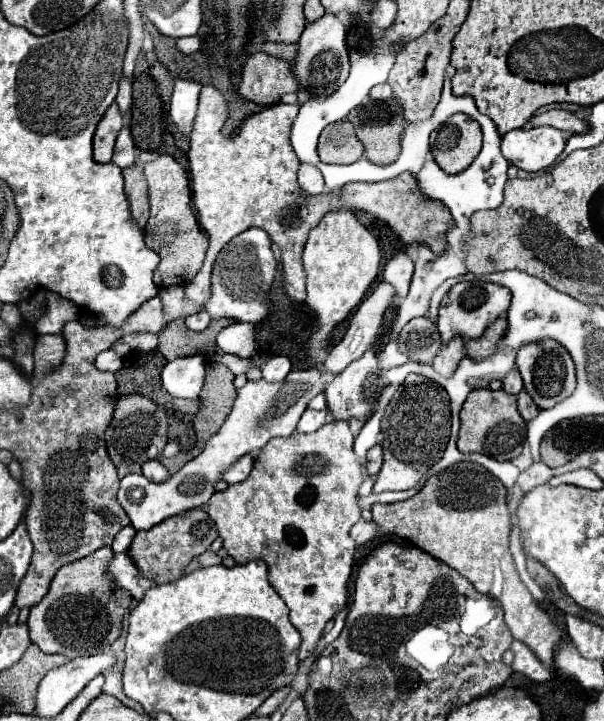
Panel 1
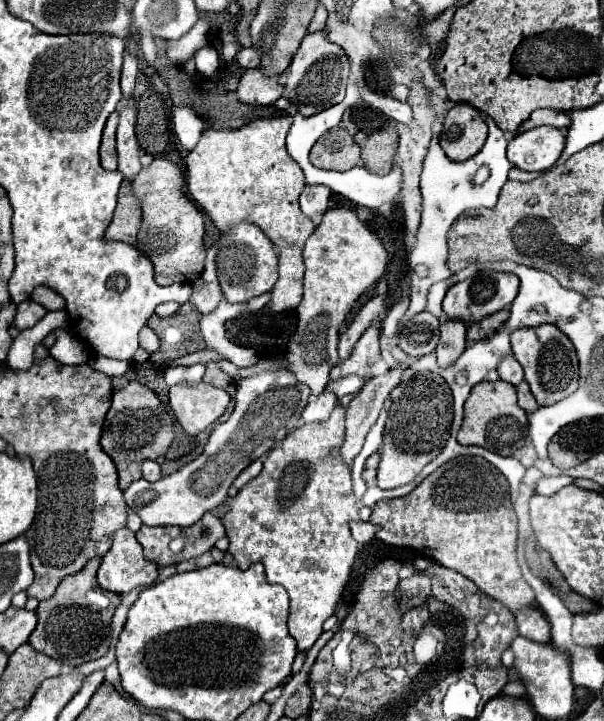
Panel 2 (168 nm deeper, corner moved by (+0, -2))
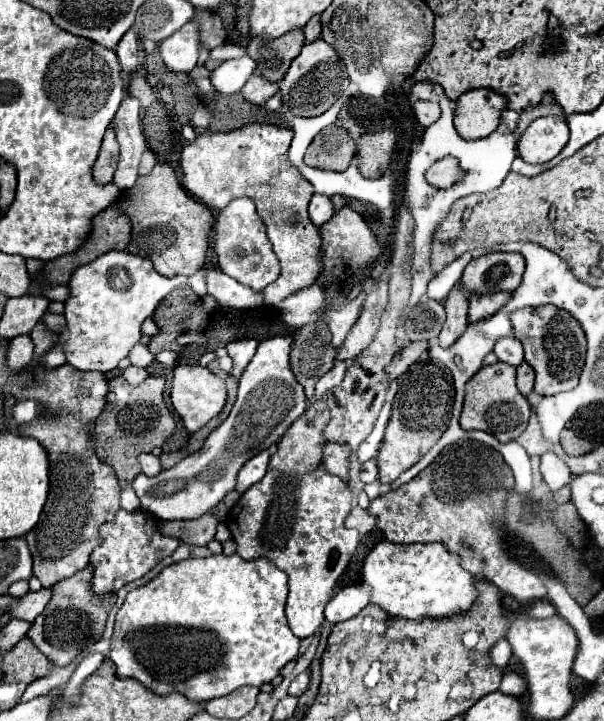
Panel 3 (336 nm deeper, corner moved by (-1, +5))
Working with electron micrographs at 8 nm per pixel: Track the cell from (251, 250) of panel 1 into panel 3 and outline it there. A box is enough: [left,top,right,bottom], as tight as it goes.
[214,198,280,292]

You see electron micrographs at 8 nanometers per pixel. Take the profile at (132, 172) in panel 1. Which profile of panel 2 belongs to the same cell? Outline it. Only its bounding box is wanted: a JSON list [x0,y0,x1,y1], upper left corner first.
[105,183,141,245]

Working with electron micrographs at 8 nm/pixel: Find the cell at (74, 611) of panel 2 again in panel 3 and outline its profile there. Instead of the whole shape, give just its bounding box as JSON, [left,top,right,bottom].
[28,564,114,666]

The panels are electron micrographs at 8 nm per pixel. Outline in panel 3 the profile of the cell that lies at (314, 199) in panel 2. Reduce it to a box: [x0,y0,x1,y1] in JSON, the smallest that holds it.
[308,194,334,226]

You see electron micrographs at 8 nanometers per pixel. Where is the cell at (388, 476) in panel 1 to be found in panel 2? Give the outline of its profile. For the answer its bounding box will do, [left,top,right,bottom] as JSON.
[377,433,437,489]

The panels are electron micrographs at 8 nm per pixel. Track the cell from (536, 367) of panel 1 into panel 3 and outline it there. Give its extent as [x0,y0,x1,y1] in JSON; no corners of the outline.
[512,306,586,396]

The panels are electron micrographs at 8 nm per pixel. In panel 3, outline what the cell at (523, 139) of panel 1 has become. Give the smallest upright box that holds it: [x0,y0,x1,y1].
[518,116,568,164]

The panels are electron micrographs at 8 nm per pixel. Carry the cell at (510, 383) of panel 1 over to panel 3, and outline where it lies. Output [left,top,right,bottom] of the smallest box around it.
[494,336,524,366]

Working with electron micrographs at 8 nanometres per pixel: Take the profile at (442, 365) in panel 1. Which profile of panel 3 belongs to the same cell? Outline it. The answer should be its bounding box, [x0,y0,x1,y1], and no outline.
[440,284,468,348]

